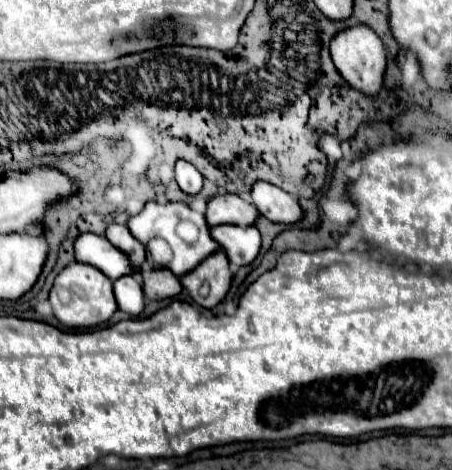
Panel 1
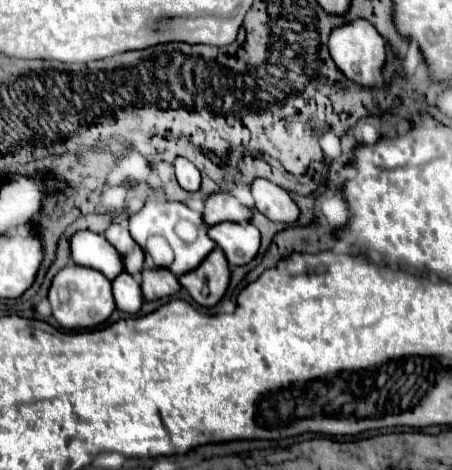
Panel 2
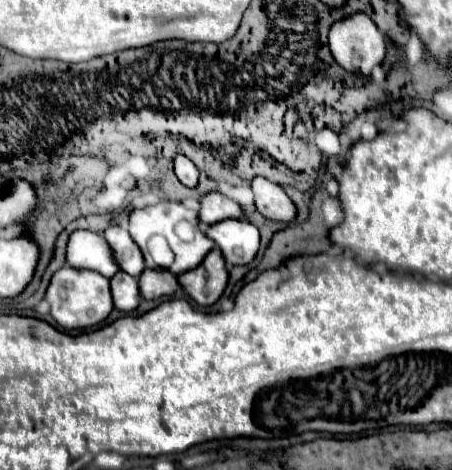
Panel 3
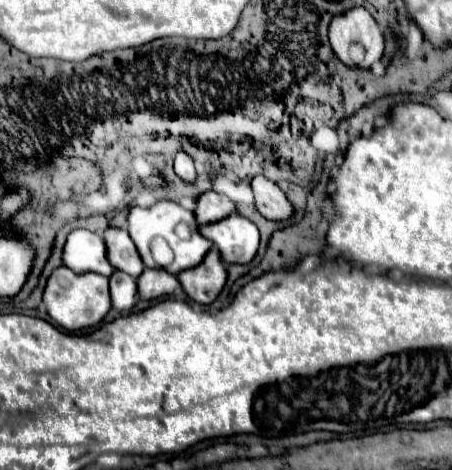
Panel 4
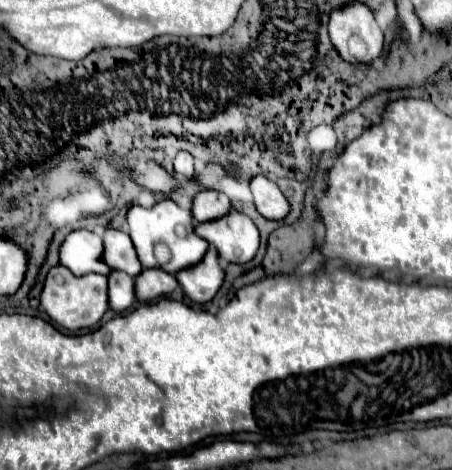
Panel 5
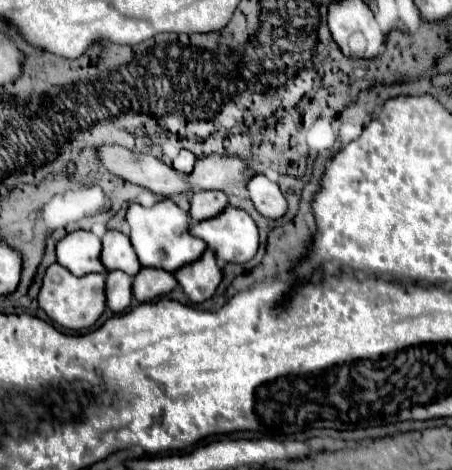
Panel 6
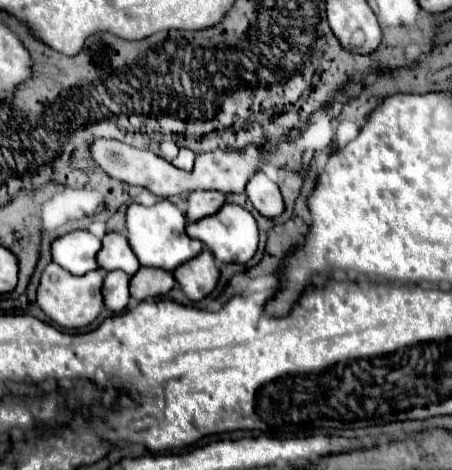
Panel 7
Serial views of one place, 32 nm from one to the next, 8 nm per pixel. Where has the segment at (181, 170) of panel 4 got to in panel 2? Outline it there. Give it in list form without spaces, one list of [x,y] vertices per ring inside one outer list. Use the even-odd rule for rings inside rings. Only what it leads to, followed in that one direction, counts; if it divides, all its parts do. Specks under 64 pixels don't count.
[[[178,156],[174,162],[174,170],[176,170],[176,178],[184,190],[198,190],[200,188],[200,172],[190,160]]]

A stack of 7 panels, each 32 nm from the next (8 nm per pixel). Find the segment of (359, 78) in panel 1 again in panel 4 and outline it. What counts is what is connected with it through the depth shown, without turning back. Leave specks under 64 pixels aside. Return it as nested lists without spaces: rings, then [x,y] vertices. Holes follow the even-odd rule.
[[[362,6],[350,8],[332,18],[330,44],[346,66],[370,68],[384,52],[382,30]]]

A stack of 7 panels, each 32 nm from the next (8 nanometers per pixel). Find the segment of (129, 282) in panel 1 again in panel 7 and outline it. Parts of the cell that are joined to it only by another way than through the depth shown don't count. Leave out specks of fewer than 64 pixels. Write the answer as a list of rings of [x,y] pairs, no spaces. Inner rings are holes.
[[[112,270],[106,274],[102,296],[104,296],[104,306],[108,310],[122,312],[126,308],[126,304],[130,300],[128,280],[130,280],[130,276],[126,272],[120,272],[120,270]]]

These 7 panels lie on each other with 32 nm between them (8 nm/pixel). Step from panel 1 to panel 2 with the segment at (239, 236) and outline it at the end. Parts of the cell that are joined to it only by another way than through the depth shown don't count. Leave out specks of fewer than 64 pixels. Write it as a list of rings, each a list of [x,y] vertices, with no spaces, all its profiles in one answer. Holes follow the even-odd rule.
[[[216,224],[216,228],[208,228],[208,236],[222,248],[230,266],[244,266],[248,264],[260,248],[260,232],[256,226],[248,224]]]

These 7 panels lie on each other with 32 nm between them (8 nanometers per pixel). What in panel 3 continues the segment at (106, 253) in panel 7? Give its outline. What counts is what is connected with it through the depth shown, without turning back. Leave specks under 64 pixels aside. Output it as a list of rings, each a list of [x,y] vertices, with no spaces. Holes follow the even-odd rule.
[[[110,226],[108,230],[104,230],[104,238],[112,248],[112,256],[116,256],[116,264],[120,264],[120,270],[138,278],[144,270],[144,260],[140,248],[134,244],[128,230],[120,226]]]

